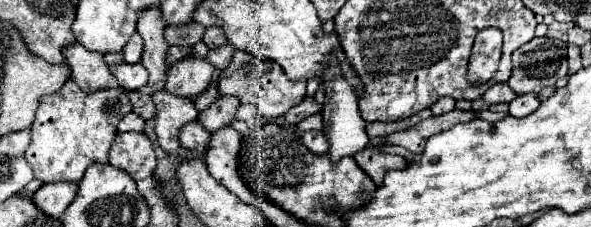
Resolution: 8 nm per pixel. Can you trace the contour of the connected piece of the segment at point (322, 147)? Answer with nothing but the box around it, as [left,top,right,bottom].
[302,131,328,155]

